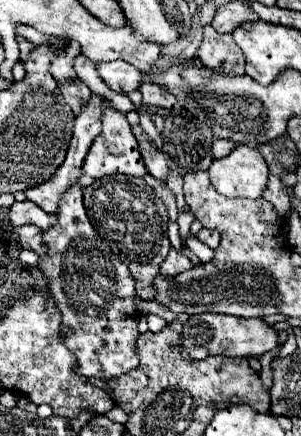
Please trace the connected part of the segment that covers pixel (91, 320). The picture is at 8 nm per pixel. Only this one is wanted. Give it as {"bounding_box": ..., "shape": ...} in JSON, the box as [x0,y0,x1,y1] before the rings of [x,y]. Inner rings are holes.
{"bounding_box":[38,182,140,380],"shape":[[[74,182],[60,198],[60,204],[56,208],[58,224],[44,232],[44,246],[48,248],[48,252],[46,256],[40,258],[38,268],[48,278],[50,296],[56,308],[62,312],[62,334],[66,338],[64,344],[76,356],[74,372],[86,378],[110,380],[110,378],[122,376],[124,372],[132,372],[140,364],[136,356],[136,340],[140,336],[138,332],[140,314],[134,304],[136,280],[128,272],[128,266],[112,252],[112,248],[108,248],[108,244],[104,244],[100,236],[96,236],[96,228],[92,228],[92,222],[84,210],[82,194],[84,194],[84,188],[78,182]]]}

